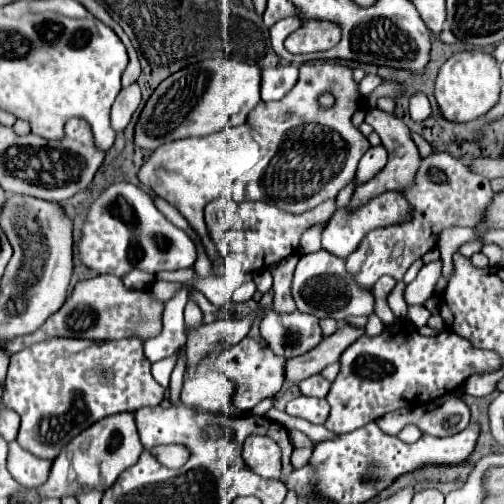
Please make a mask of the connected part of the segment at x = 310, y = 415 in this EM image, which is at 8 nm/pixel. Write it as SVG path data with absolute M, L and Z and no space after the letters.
M298 396L292 402L288 402L286 412L290 416L298 416L304 418L312 424L324 424L328 414L330 414L330 406L326 400L322 398L310 398L310 396Z

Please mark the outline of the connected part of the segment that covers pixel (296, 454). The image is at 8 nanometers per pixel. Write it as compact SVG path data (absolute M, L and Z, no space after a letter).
M294 450L290 456L290 462L298 470L298 468L306 466L306 460L310 460L310 456L312 456L312 450Z

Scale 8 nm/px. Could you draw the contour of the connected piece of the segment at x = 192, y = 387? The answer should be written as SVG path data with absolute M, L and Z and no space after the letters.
M202 362L194 376L184 382L180 402L210 412L234 412L232 396L236 392L234 380L228 380L222 372L208 370L206 362Z

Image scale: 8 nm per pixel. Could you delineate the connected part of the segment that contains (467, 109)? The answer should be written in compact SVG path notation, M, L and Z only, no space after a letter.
M464 50L452 54L442 64L436 78L434 96L446 120L470 122L484 116L484 112L488 112L498 102L500 86L502 86L500 64L494 60L494 56L484 50Z

